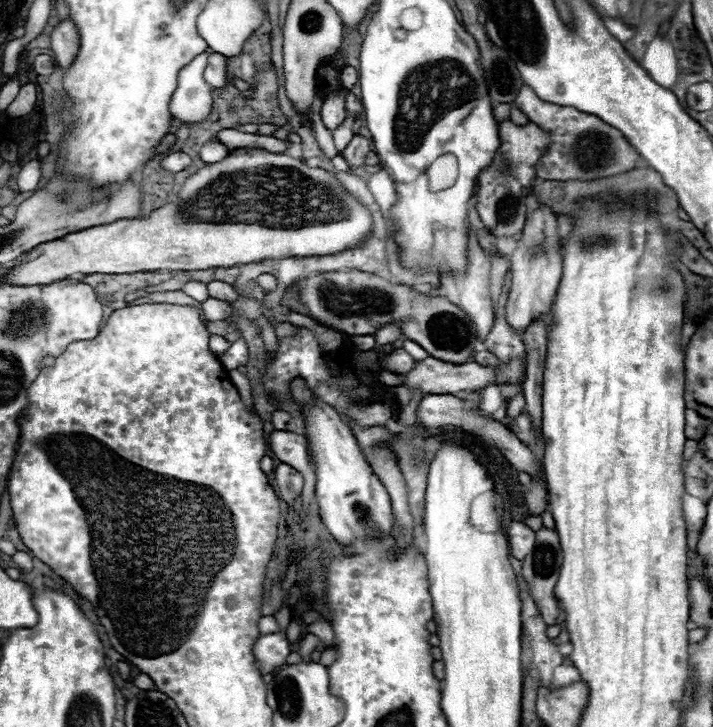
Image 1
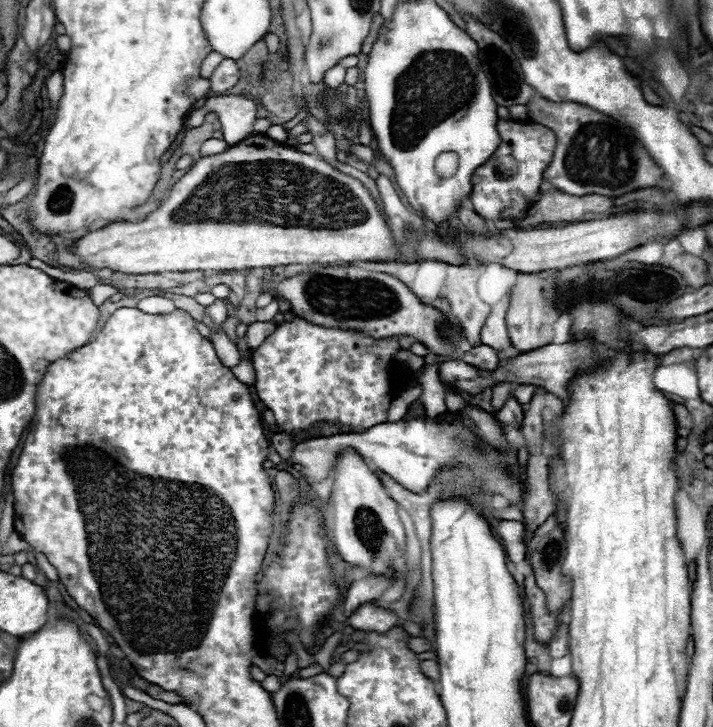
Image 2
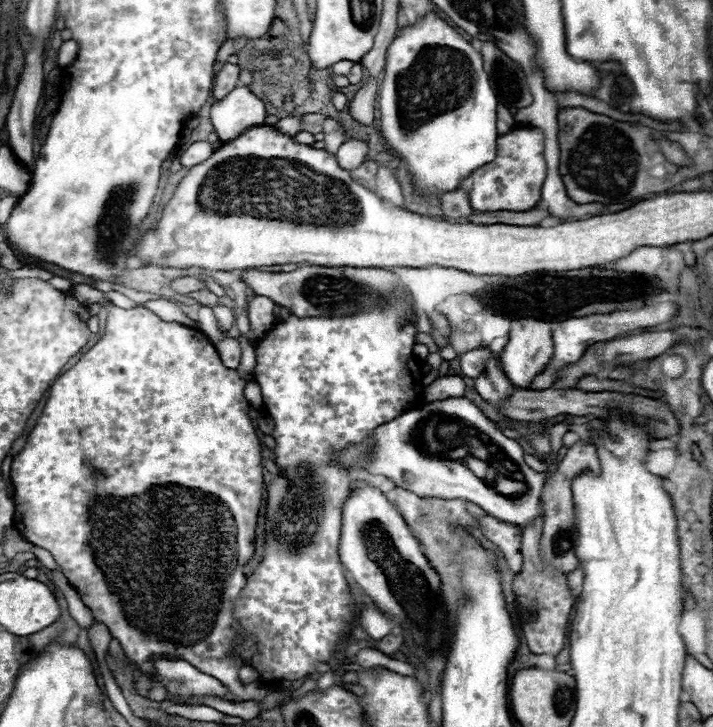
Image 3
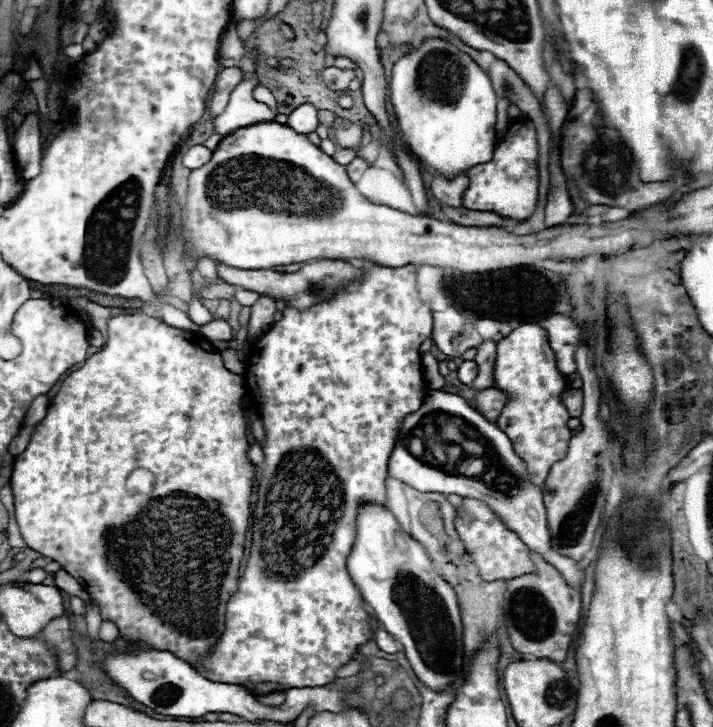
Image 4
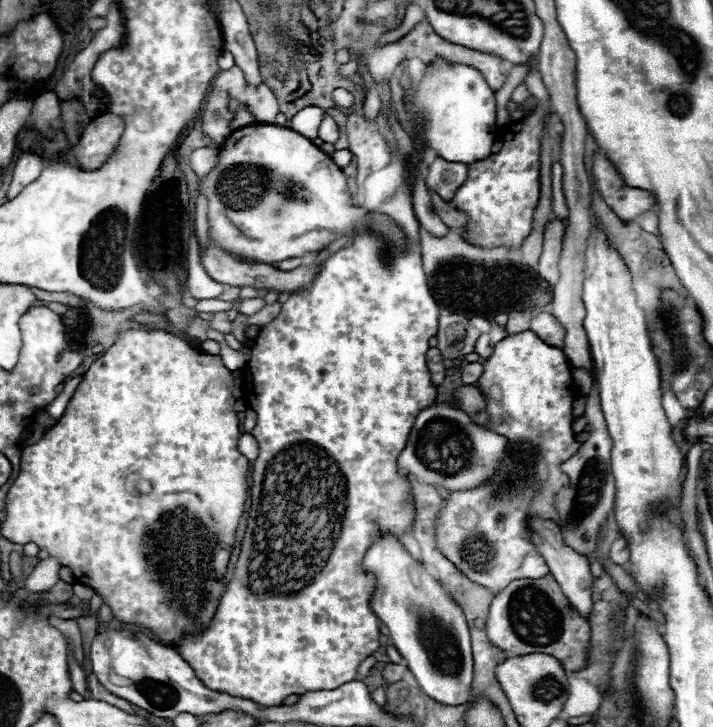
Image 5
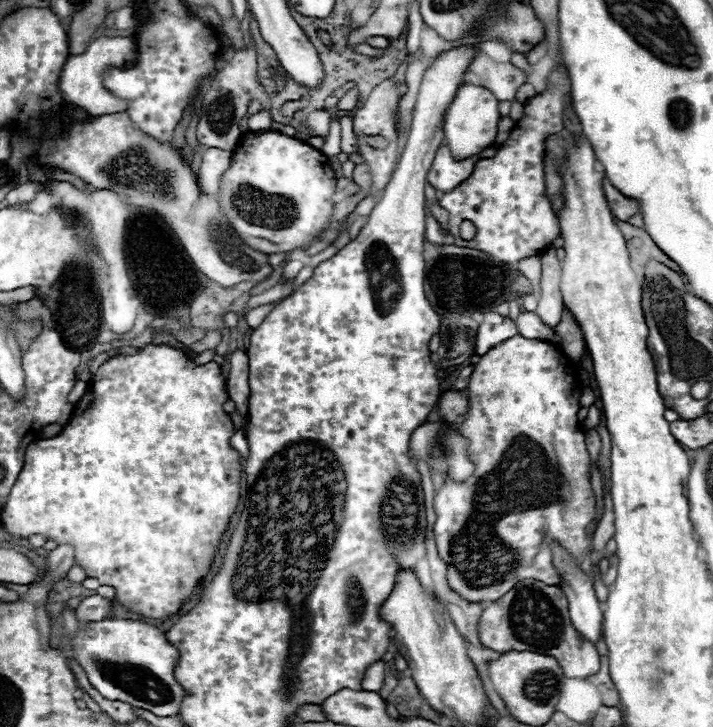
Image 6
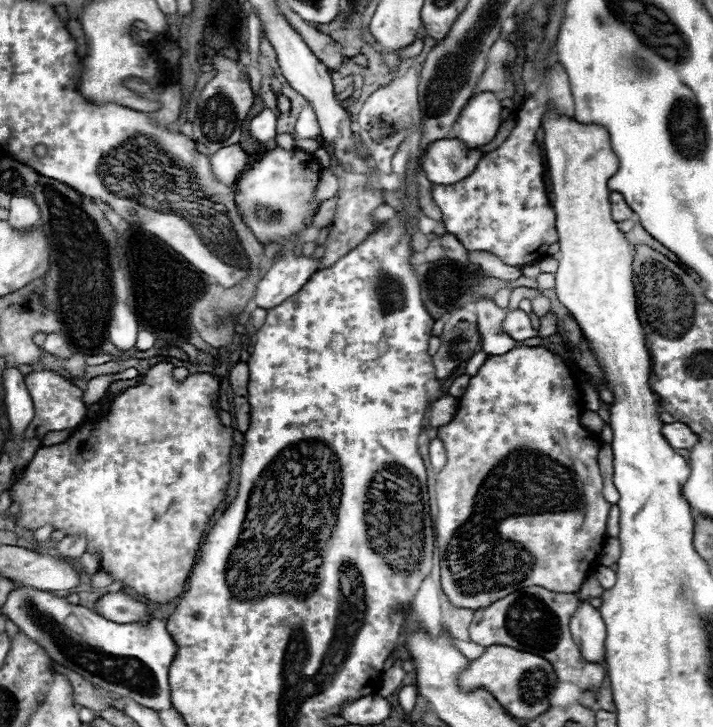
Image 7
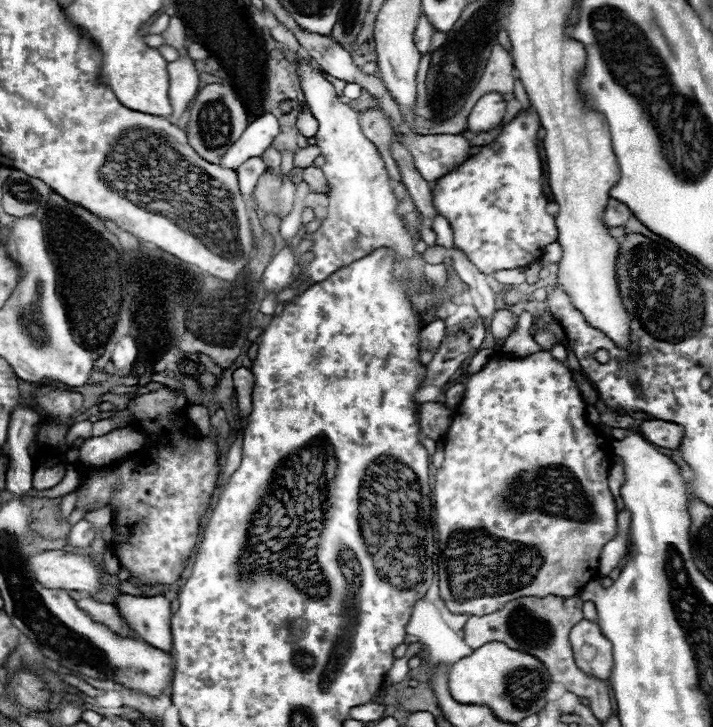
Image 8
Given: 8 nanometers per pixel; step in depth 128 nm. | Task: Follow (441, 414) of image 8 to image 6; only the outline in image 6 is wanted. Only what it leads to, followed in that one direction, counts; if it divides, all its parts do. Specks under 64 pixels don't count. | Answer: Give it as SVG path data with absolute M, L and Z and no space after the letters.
M448 390L440 398L440 414L444 416L446 422L452 424L462 424L468 414L468 394L466 390Z

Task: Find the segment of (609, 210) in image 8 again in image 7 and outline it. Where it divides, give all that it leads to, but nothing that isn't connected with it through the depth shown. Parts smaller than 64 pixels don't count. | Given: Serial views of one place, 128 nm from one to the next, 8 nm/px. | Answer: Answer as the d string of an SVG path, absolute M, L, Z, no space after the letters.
M610 192L610 204L612 204L612 218L614 218L614 222L636 218L636 214L624 202L624 196L620 192Z

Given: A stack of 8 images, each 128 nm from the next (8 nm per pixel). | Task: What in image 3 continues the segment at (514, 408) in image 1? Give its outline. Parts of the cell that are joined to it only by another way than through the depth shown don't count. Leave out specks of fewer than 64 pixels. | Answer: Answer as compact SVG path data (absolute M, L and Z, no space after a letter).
M662 302L658 306L648 306L648 308L638 308L638 310L628 310L628 312L614 312L614 314L606 314L606 316L588 316L588 318L568 318L562 322L560 330L554 330L552 332L552 340L554 340L554 356L552 356L552 362L550 362L550 368L542 374L538 374L532 384L528 386L528 390L546 390L552 386L554 382L554 374L556 370L576 362L582 352L586 350L588 344L594 344L594 342L604 342L604 340L610 340L610 338L616 338L618 334L626 334L630 330L638 330L638 328L650 328L650 326L658 326L658 324L666 324L670 322L674 316L676 316L676 304L672 302Z

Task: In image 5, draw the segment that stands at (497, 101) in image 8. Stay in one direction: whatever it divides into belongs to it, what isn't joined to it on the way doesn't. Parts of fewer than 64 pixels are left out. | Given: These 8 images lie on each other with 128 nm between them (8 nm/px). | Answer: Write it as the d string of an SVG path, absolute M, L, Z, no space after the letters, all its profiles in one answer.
M434 58L418 88L412 90L410 106L420 118L426 146L432 148L438 158L470 164L492 154L496 136L496 98L494 90L490 90L482 78L482 72L472 66L448 64L442 58Z

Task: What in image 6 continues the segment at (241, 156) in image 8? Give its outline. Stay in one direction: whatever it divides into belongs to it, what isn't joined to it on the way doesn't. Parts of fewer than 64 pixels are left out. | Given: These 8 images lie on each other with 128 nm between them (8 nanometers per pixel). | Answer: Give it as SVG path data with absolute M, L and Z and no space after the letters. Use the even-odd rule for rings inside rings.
M258 112L258 114L254 114L254 116L248 118L248 124L250 124L250 130L266 132L266 130L272 128L272 118L270 118L270 114L262 114L262 112ZM206 148L202 154L200 170L198 170L198 186L204 194L216 194L218 182L222 174L232 164L232 152L218 150L218 148Z

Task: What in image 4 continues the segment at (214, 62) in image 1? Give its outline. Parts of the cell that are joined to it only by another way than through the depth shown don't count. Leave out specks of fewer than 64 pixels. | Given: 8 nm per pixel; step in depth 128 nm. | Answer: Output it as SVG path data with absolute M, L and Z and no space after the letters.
M222 68L216 82L214 82L214 90L212 90L212 98L210 98L210 112L212 118L222 114L222 110L228 104L228 96L230 92L242 82L242 70L240 68Z

